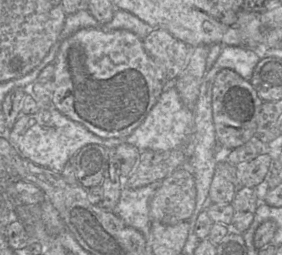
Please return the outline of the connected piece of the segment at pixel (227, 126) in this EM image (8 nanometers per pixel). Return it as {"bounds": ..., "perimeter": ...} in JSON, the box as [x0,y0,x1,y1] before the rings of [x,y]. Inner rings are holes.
{"bounds":[212,68,263,151],"perimeter":[[[225,68],[216,75],[212,95],[213,122],[223,151],[236,149],[254,138],[263,103],[251,82],[234,70]]]}

